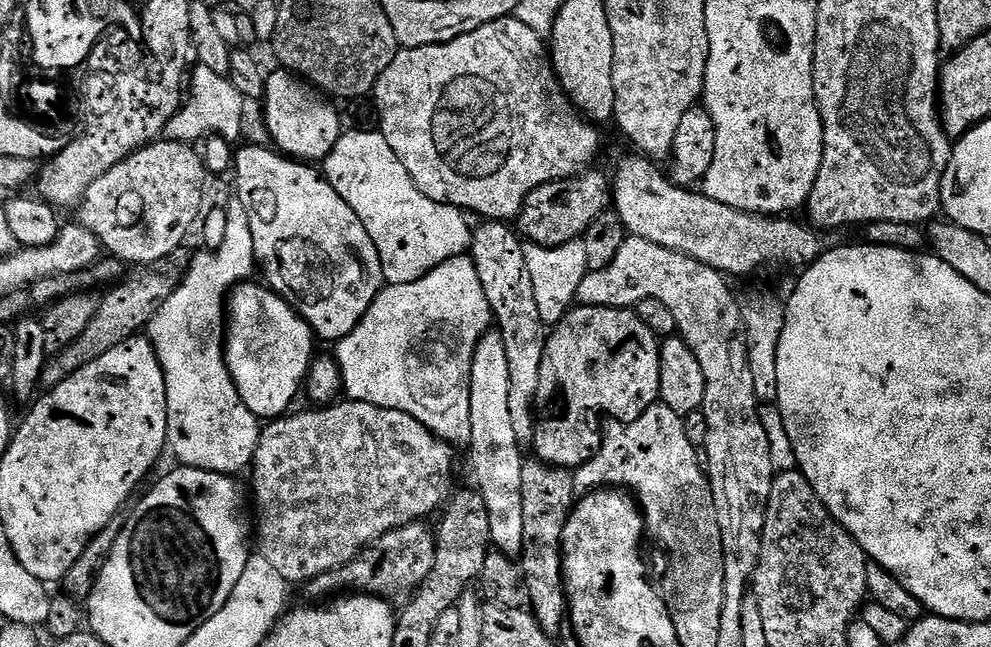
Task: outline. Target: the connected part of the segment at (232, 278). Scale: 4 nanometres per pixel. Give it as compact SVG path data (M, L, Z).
M230 197L226 203L227 229L221 245L213 251L199 249L192 260L189 259L186 271L176 288L162 302L162 306L152 315L146 329L148 340L156 352L162 366L166 382L166 402L168 403L168 443L170 452L177 456L179 463L186 468L197 468L207 472L237 474L249 467L258 446L262 427L261 421L242 402L228 372L224 360L222 325L226 320L226 297L239 283L245 283L252 271L257 271L258 261L250 234L250 222L245 206L239 197Z

